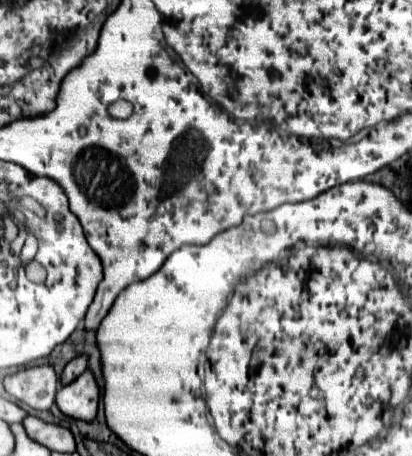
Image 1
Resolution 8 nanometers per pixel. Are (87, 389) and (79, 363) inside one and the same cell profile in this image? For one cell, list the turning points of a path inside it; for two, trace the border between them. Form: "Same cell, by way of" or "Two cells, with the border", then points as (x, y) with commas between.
Two cells, with the border (60, 387), (73, 383), (76, 379), (78, 379), (78, 377), (80, 377), (80, 375), (82, 375), (82, 373), (84, 373), (84, 371), (87, 370)

